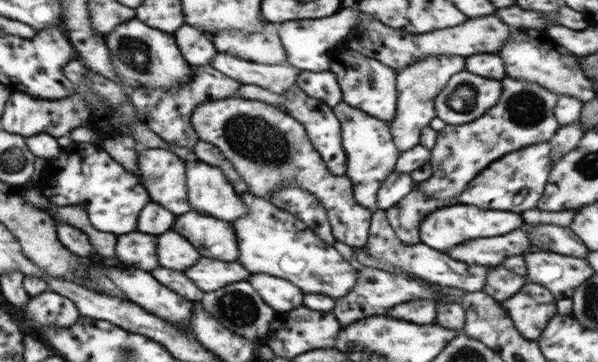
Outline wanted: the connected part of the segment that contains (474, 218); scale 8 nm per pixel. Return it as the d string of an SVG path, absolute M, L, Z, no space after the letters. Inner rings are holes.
M458 204L458 206L446 206L439 208L426 216L426 219L420 223L418 234L420 241L430 248L446 252L456 244L462 244L466 240L472 238L488 238L488 236L502 236L508 234L516 228L522 226L522 216L514 214L514 212L500 212L500 210L478 210L476 206L466 206L466 204Z

